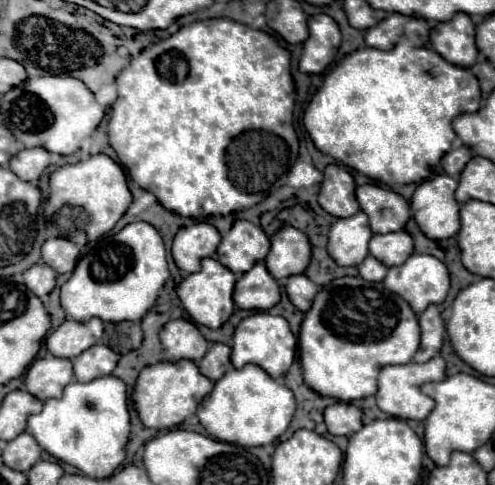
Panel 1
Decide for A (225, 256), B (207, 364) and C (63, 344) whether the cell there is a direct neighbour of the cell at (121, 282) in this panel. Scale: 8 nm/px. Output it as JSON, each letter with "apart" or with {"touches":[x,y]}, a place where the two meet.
{"A":"apart","B":"apart","C":{"touches":[87,321]}}

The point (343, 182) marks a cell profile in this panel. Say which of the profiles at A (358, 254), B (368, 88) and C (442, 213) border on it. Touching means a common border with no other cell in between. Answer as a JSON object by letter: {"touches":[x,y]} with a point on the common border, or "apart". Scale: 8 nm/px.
{"A":{"touches":[349,216]},"B":{"touches":[344,165]},"C":"apart"}

